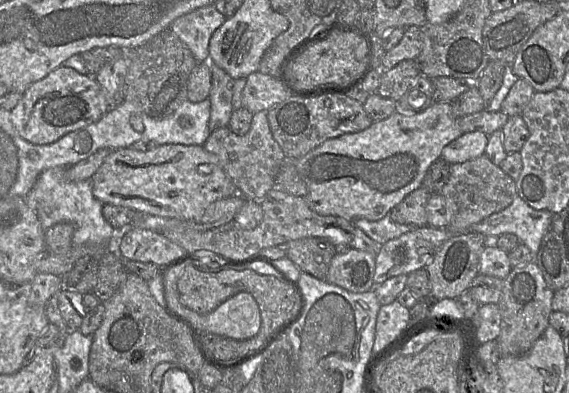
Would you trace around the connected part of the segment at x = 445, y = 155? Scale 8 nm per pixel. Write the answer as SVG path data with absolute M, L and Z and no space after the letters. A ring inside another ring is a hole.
M479 131L463 133L442 149L441 160L451 165L477 158L485 154L488 137Z

